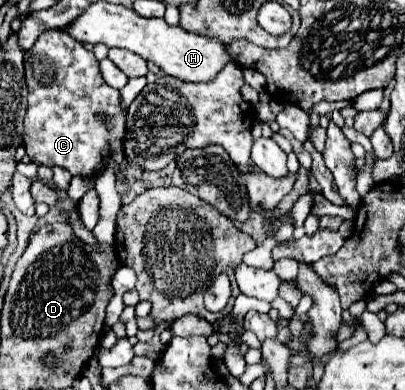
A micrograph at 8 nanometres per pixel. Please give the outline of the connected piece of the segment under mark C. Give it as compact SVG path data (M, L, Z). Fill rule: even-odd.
M44 31L40 35L40 39L34 43L34 47L30 51L26 51L24 55L24 67L26 67L26 85L28 85L28 111L24 117L24 147L26 147L26 155L30 157L32 163L36 165L46 165L46 167L62 167L66 171L70 171L72 177L96 177L98 173L102 173L108 165L122 165L126 163L126 153L122 151L124 147L124 137L126 137L126 107L120 101L120 91L112 89L104 83L100 69L98 69L98 59L94 57L92 51L86 51L82 43L78 43L74 37L70 37L66 31ZM104 147L110 147L110 157L104 157Z

